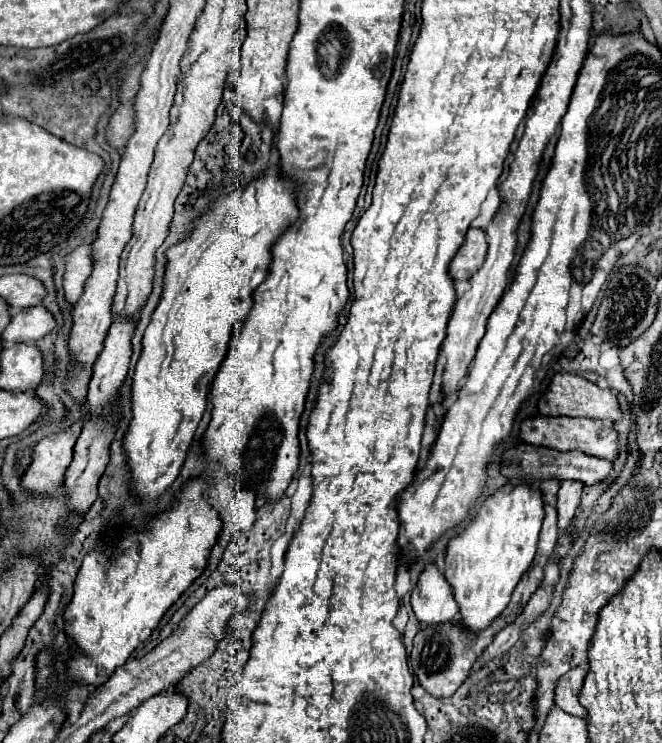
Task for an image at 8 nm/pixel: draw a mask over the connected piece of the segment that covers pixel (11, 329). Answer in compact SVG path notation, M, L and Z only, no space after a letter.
M32 306L30 310L12 312L10 326L2 332L2 342L34 342L44 338L50 330L54 330L56 322L48 310L42 306Z

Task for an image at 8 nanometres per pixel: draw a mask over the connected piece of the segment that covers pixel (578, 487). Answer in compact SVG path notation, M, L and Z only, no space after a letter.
M562 482L560 484L560 490L556 494L556 498L558 498L558 502L556 502L556 508L558 508L558 528L560 530L568 528L576 508L578 508L578 504L580 504L582 488L584 488L582 482Z

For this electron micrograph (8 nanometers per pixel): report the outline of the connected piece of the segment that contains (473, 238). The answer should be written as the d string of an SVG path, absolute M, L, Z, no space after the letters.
M470 228L466 232L466 240L458 254L450 262L450 276L454 280L470 280L470 276L484 264L488 250L486 234L480 228Z

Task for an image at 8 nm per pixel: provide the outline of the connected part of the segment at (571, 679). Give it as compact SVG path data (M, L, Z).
M582 666L572 668L570 672L566 672L558 680L558 686L554 690L554 696L556 696L554 702L556 702L556 706L562 708L568 714L580 716L580 718L586 718L586 710L582 710L582 706L578 702L578 690L584 684L584 676L586 676L586 670Z

